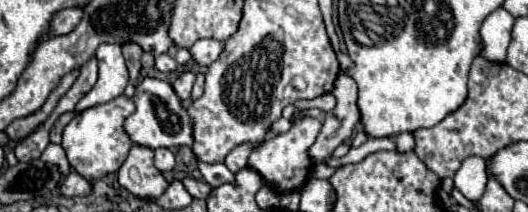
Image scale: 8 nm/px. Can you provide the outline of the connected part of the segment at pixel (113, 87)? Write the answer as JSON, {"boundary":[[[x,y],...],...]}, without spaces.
{"boundary":[[[102,43],[96,49],[98,57],[98,81],[94,89],[88,93],[88,101],[92,105],[108,103],[116,97],[120,97],[128,85],[128,71],[124,65],[124,55],[120,51],[120,45],[114,43]]]}

